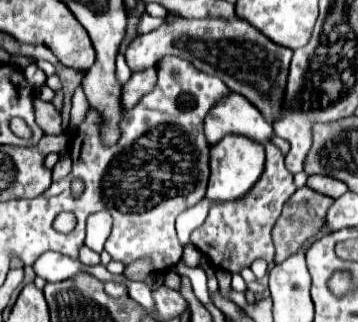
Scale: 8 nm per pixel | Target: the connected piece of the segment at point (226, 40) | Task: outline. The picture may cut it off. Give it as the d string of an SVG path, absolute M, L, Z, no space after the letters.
M176 18L174 24L164 24L150 34L138 36L124 56L132 72L142 72L146 68L154 68L164 54L180 56L192 62L198 70L218 76L230 90L246 96L270 124L274 122L276 110L280 110L280 96L286 86L292 50L274 44L248 22L240 18L234 22Z

